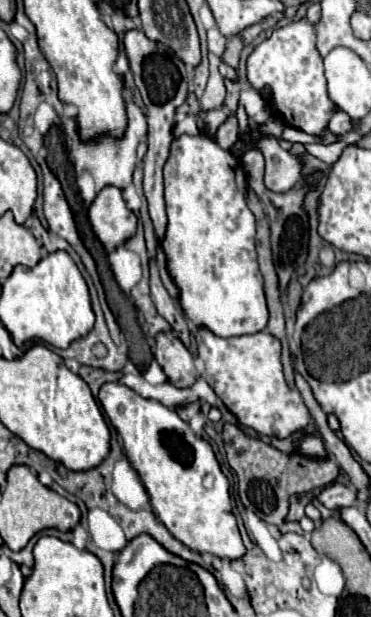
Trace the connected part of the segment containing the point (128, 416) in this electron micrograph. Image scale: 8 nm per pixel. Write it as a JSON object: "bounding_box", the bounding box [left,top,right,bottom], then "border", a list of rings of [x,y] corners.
{"bounding_box":[98,383,246,559],"border":[[[104,383],[98,399],[122,439],[132,469],[150,495],[156,519],[192,551],[212,553],[220,559],[240,559],[246,549],[238,533],[236,517],[232,515],[230,485],[210,443],[194,435],[190,425],[174,409],[144,399],[122,383]]]}

